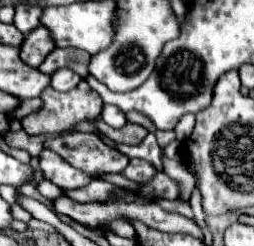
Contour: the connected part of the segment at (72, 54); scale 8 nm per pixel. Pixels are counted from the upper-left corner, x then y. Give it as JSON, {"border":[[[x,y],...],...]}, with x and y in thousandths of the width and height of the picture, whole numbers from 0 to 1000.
{"border":[[[213,199],[173,248],[165,264],[150,272],[150,289],[181,297],[181,305],[205,305],[220,280],[236,272],[268,272],[283,280],[291,297],[323,305],[323,313],[346,313],[346,248],[354,248],[354,224],[331,215],[323,199]]]}

